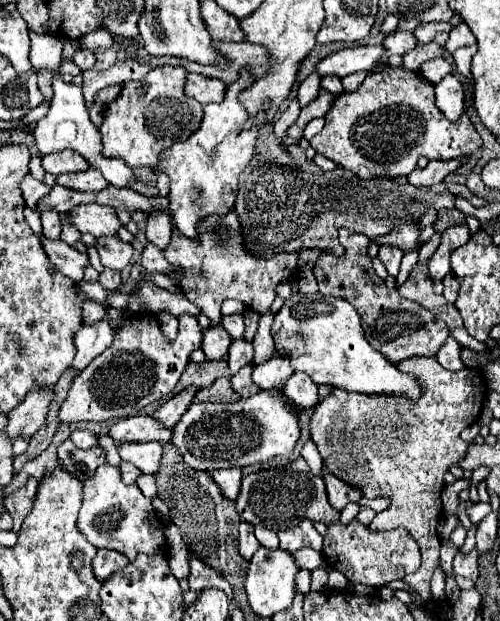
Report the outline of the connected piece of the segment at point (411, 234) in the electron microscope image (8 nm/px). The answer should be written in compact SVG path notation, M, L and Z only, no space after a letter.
M404 223L402 227L394 229L392 233L384 235L384 237L378 237L374 239L378 245L398 245L402 251L412 251L412 247L416 247L416 241L418 241L418 223Z

